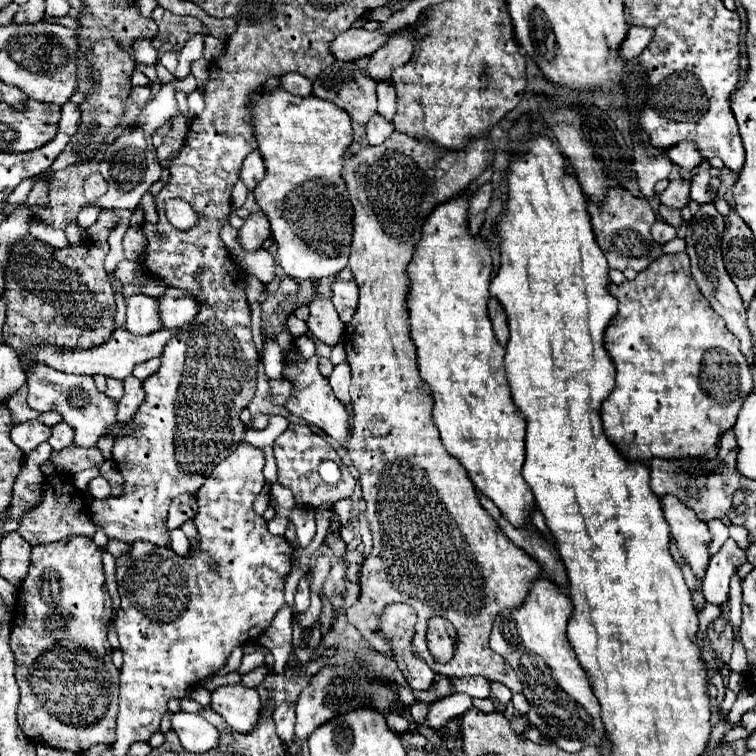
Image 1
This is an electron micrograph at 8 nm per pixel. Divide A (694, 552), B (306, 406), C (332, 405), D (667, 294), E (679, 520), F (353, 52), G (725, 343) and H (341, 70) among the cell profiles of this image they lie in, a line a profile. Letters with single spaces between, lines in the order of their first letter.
A E
B C
D G
F
H

